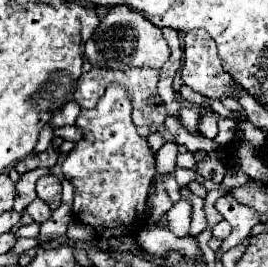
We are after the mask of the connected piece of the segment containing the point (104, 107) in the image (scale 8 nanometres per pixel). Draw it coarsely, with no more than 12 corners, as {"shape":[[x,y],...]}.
{"shape":[[130,95],[80,111],[72,215],[136,243],[156,161]]}

